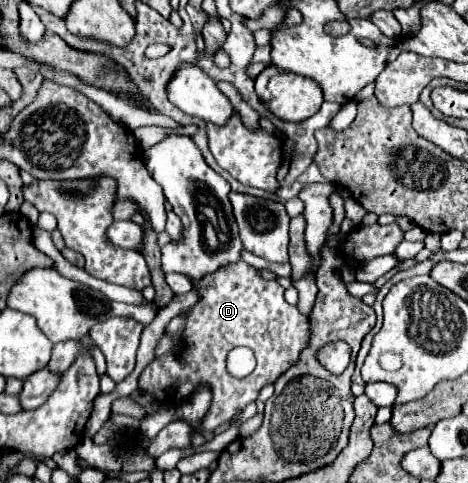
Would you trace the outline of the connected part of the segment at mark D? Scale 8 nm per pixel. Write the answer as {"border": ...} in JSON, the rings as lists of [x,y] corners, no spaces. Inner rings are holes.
{"border":[[[244,261],[200,279],[194,287],[202,299],[184,315],[174,317],[166,327],[168,333],[186,343],[186,351],[152,361],[142,371],[138,387],[156,401],[166,401],[184,399],[200,383],[208,383],[214,397],[208,415],[202,419],[202,429],[214,431],[222,423],[232,421],[248,403],[256,401],[264,385],[274,383],[284,371],[296,365],[296,359],[310,341],[310,323],[298,307],[284,301],[284,289],[276,281],[262,279],[258,271]],[[238,345],[250,347],[258,361],[256,369],[244,379],[236,379],[226,371],[226,355]]]}

